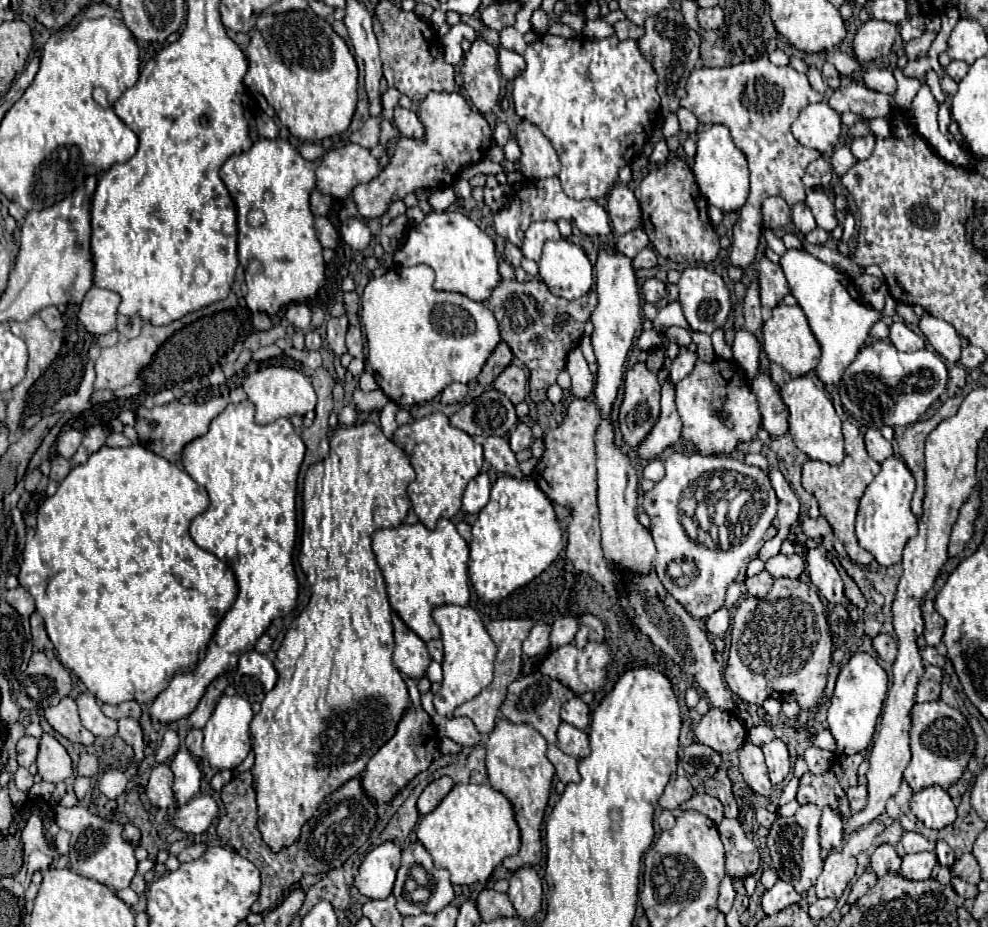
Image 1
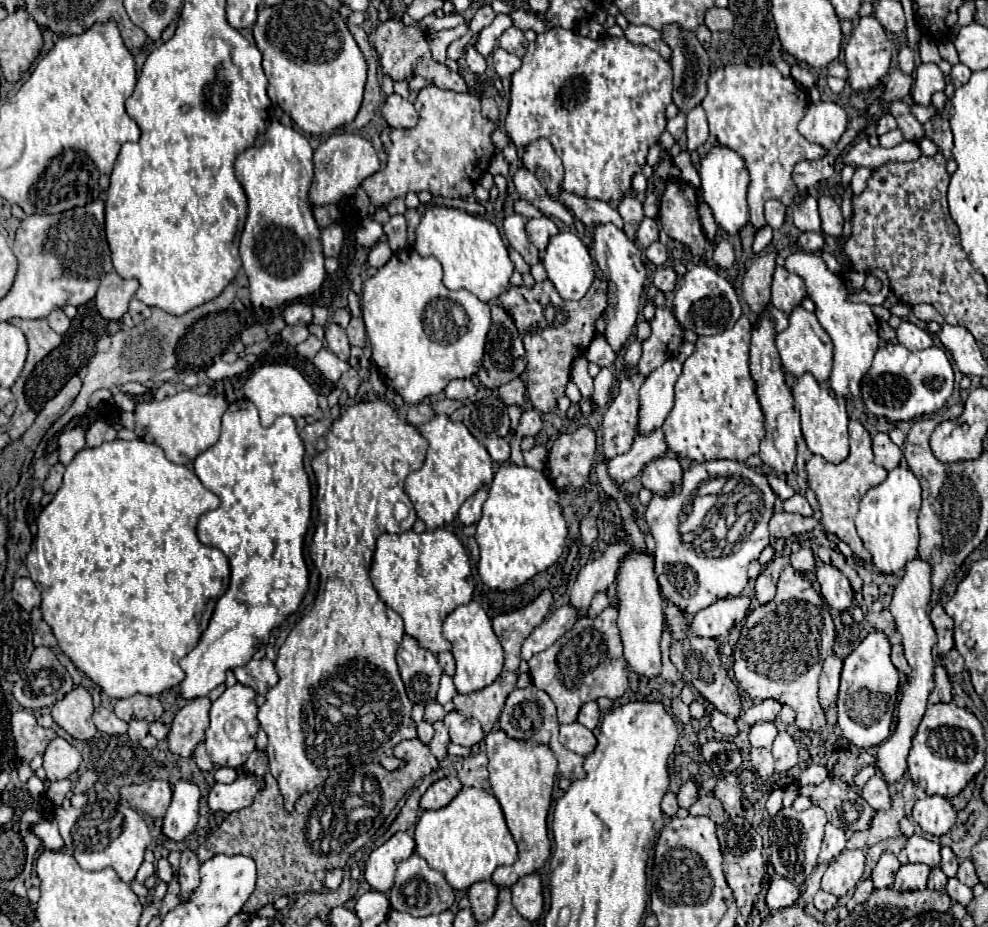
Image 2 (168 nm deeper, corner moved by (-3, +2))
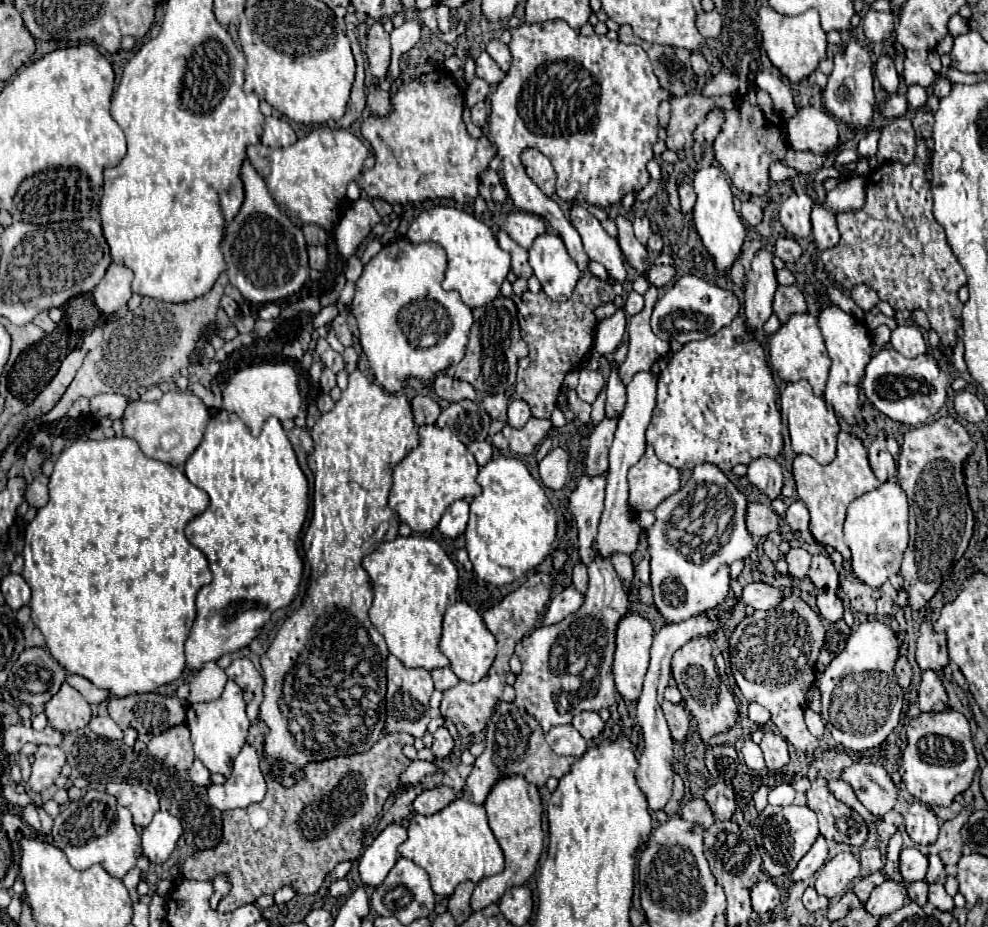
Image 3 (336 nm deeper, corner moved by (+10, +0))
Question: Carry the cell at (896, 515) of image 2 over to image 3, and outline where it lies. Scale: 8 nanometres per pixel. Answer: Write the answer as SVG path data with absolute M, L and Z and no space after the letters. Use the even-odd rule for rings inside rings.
M887 481L879 489L869 491L855 501L851 501L845 519L845 541L851 549L851 569L855 577L869 587L881 587L891 575L901 569L903 553L907 549L909 533L909 505L907 495L897 481Z

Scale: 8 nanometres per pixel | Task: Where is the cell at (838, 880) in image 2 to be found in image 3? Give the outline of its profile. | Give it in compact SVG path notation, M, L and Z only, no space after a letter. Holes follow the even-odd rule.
M839 853L833 859L829 859L819 871L815 889L819 895L825 895L829 899L841 897L851 887L853 879L857 879L859 873L859 861L853 853Z

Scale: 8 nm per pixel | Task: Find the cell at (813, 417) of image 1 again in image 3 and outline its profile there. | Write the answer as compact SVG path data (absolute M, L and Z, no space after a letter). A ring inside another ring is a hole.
M797 381L797 383L787 383L787 387L783 389L781 407L787 407L793 451L811 455L821 465L829 465L835 459L839 423L837 423L837 417L827 409L825 399L813 395L813 389L807 381Z

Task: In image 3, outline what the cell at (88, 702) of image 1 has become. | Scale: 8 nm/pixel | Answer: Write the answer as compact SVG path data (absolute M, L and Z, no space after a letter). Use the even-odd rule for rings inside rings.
M97 715L97 717L93 717L89 727L93 729L93 733L97 733L101 737L107 737L107 739L113 739L113 741L123 739L121 727L109 715Z

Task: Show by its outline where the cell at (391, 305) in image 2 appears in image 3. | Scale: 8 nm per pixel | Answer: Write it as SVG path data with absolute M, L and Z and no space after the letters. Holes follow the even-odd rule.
M401 237L385 245L367 263L357 281L351 313L357 319L361 331L359 341L363 353L371 363L375 381L389 393L401 391L405 377L419 377L423 381L433 381L437 371L443 371L453 363L459 363L465 355L473 317L471 317L471 309L461 301L459 293L445 291L441 287L441 279L445 271L447 271L447 253L443 253L441 245L431 245L431 243L413 245L407 237ZM415 313L419 313L419 321L413 325Z

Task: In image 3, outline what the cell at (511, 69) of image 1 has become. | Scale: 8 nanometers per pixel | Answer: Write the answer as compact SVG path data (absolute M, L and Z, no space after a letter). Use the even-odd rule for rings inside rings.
M485 51L475 59L475 65L477 65L477 77L487 81L489 85L497 85L505 77L505 73L499 69L499 65Z

